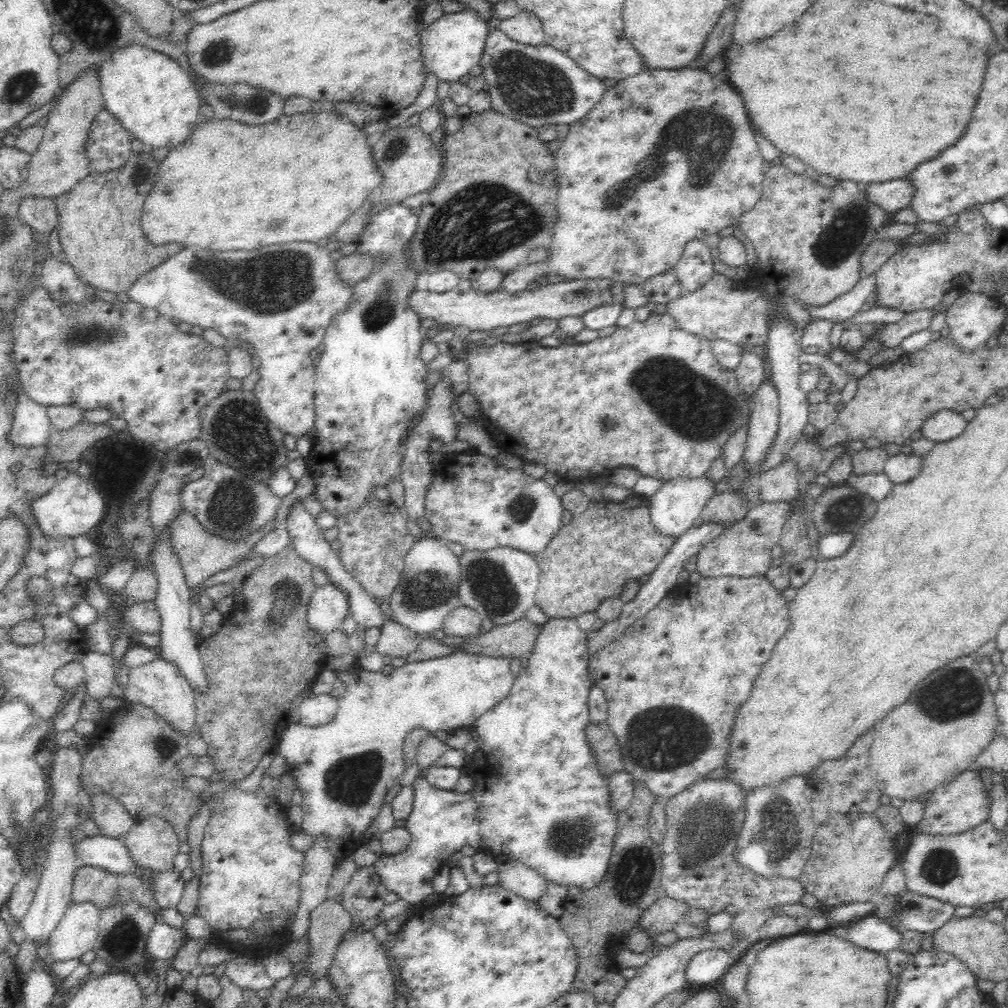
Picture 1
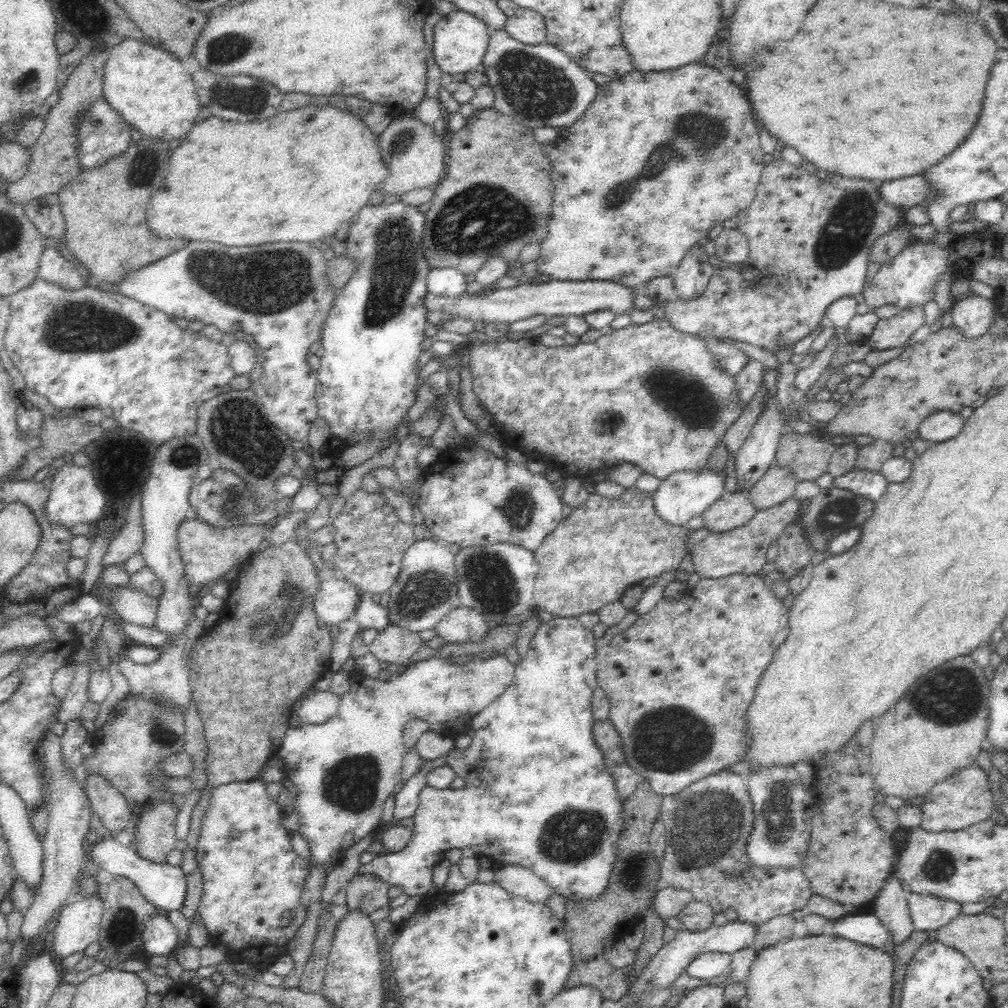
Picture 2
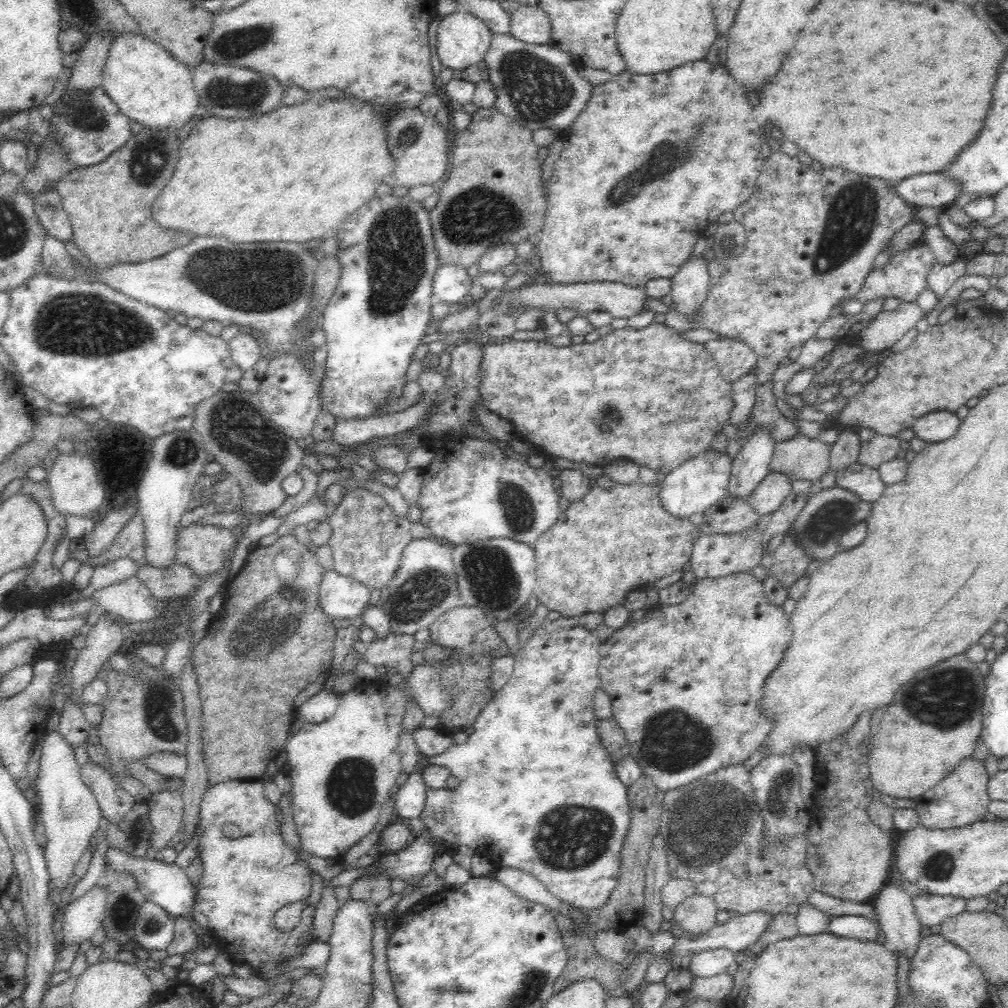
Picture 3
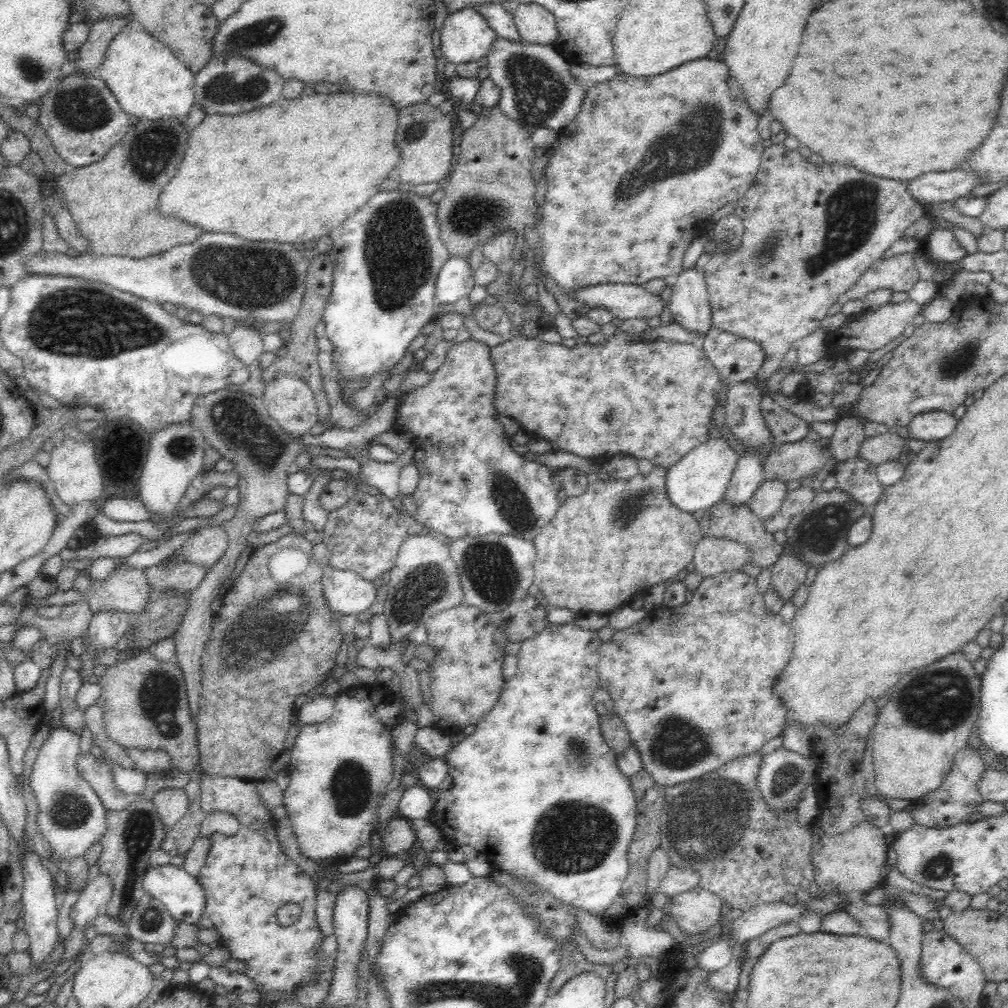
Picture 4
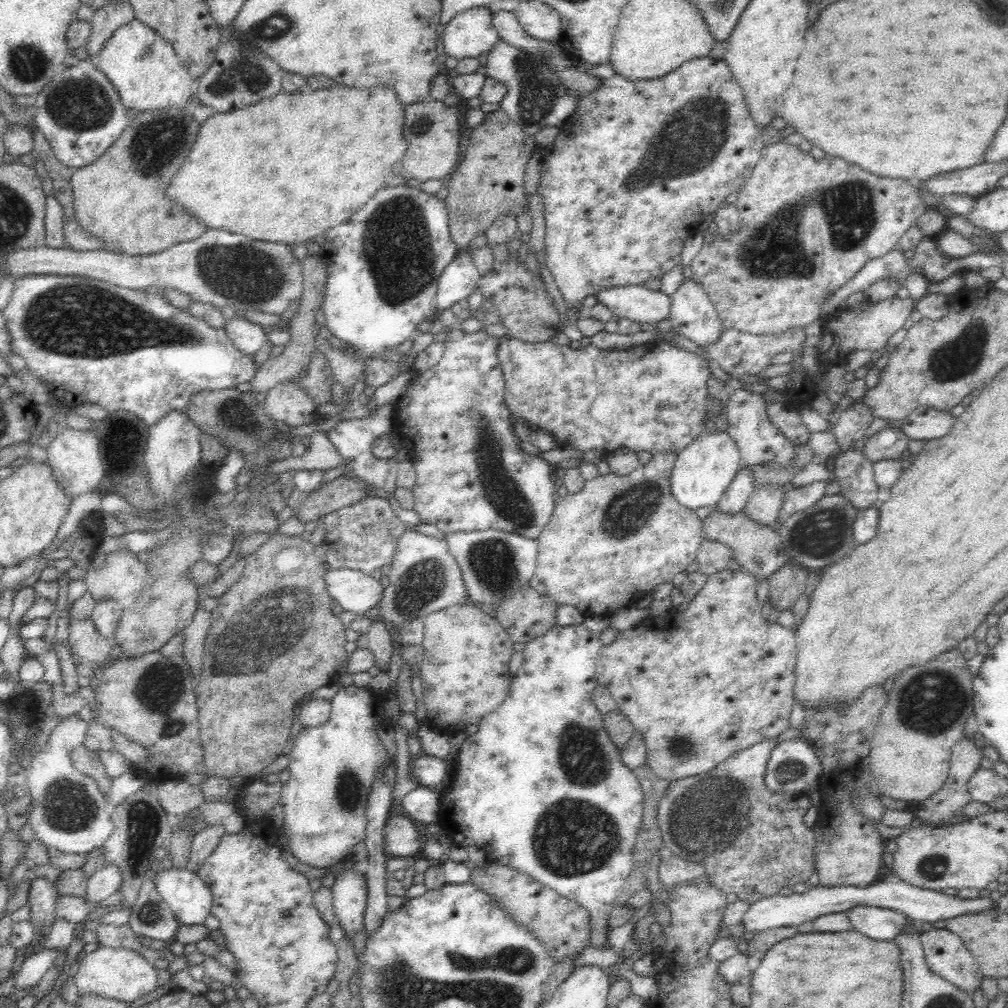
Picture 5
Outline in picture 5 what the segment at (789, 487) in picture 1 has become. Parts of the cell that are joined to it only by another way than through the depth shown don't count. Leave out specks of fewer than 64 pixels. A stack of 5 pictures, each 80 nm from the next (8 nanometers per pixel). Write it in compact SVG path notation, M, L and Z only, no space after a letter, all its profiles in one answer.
M780 485L758 487L744 507L744 514L754 522L770 527L773 525L783 503L785 493Z

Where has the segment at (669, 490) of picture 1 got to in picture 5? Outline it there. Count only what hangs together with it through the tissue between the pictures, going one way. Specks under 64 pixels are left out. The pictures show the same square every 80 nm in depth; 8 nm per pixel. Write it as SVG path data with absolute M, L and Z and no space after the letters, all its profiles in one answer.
M704 432L676 457L669 478L671 494L680 505L693 511L703 506L714 508L742 464L738 447L727 432Z

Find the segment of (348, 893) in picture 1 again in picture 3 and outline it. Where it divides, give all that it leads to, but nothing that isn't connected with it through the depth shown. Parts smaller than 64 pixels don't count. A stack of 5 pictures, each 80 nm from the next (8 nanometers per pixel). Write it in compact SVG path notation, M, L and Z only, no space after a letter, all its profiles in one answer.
M364 874L358 877L349 888L350 899L362 901L372 908L379 906L391 896L390 879L382 874Z

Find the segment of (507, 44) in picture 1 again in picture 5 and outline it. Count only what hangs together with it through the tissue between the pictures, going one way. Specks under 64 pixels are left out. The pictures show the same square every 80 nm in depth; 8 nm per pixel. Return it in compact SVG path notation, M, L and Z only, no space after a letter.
M500 38L487 54L486 76L506 85L506 94L498 103L499 108L521 129L561 127L575 113L580 98L563 85L555 66L551 66L547 58L516 48Z

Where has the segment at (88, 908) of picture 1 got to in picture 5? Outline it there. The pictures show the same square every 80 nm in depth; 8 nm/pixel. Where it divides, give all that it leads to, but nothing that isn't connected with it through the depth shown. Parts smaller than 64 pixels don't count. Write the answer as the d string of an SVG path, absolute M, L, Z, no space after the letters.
M116 865L98 866L95 872L89 876L84 903L86 905L97 906L105 901L109 896L118 891L120 884L120 871Z

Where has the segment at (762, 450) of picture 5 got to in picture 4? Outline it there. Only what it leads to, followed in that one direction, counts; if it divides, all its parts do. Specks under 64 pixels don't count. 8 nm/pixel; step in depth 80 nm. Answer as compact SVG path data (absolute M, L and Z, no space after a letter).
M751 380L727 386L725 400L725 424L742 442L743 450L763 450L766 456L778 442L770 435L760 415L760 390Z

